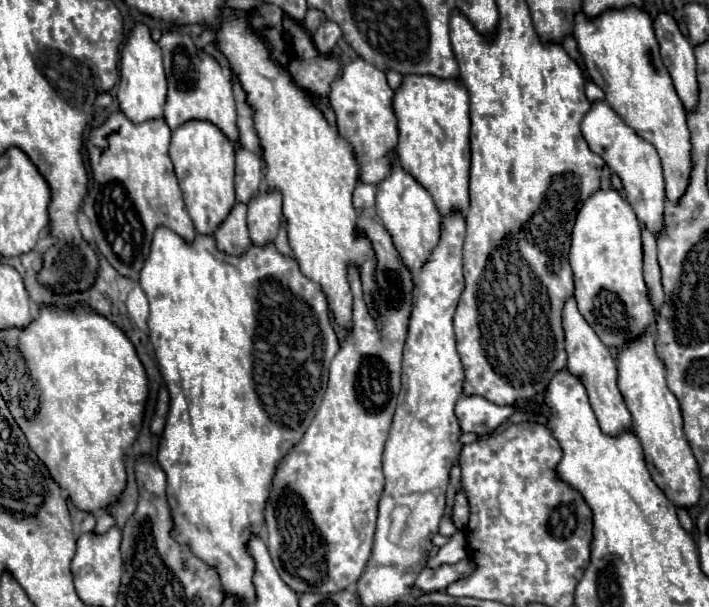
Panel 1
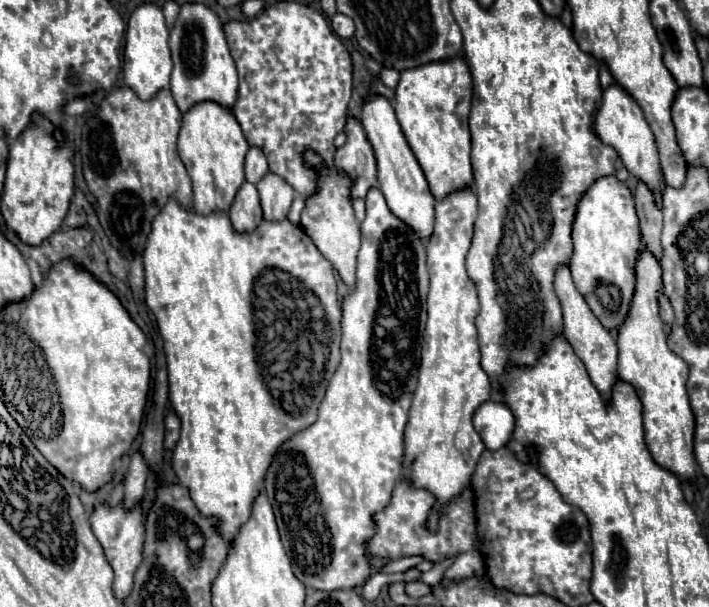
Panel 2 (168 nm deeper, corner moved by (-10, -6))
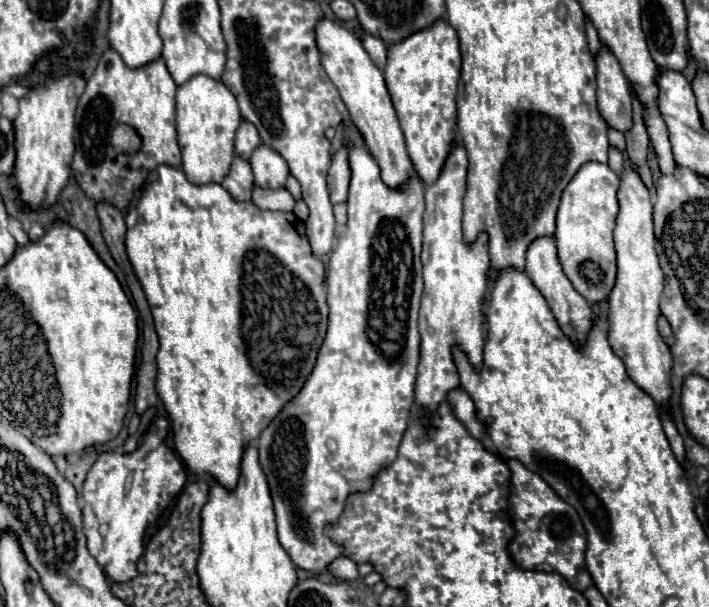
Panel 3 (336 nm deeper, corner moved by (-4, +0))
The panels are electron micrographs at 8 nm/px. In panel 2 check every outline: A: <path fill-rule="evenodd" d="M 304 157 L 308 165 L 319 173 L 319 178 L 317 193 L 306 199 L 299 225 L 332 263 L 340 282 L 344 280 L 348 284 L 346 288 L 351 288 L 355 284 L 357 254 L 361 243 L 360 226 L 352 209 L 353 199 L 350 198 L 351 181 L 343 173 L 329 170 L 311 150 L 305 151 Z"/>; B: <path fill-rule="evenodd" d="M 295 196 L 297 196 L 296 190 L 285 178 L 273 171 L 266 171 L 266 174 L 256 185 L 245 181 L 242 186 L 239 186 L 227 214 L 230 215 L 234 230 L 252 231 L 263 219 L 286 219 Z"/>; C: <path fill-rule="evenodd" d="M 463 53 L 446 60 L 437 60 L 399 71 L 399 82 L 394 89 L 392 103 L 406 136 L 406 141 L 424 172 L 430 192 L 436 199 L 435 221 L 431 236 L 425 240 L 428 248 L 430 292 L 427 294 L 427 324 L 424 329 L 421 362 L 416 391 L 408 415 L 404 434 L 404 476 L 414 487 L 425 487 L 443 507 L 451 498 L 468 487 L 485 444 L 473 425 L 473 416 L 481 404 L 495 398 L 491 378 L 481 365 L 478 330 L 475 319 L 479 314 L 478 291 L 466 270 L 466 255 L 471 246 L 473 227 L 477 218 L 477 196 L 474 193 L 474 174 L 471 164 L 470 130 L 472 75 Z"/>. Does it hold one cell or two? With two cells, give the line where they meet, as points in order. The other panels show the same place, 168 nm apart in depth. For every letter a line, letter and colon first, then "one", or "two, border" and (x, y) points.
A: one
B: two, border (256, 185), (259, 202), (263, 218)
C: two, border (472, 185), (451, 190), (436, 200)

